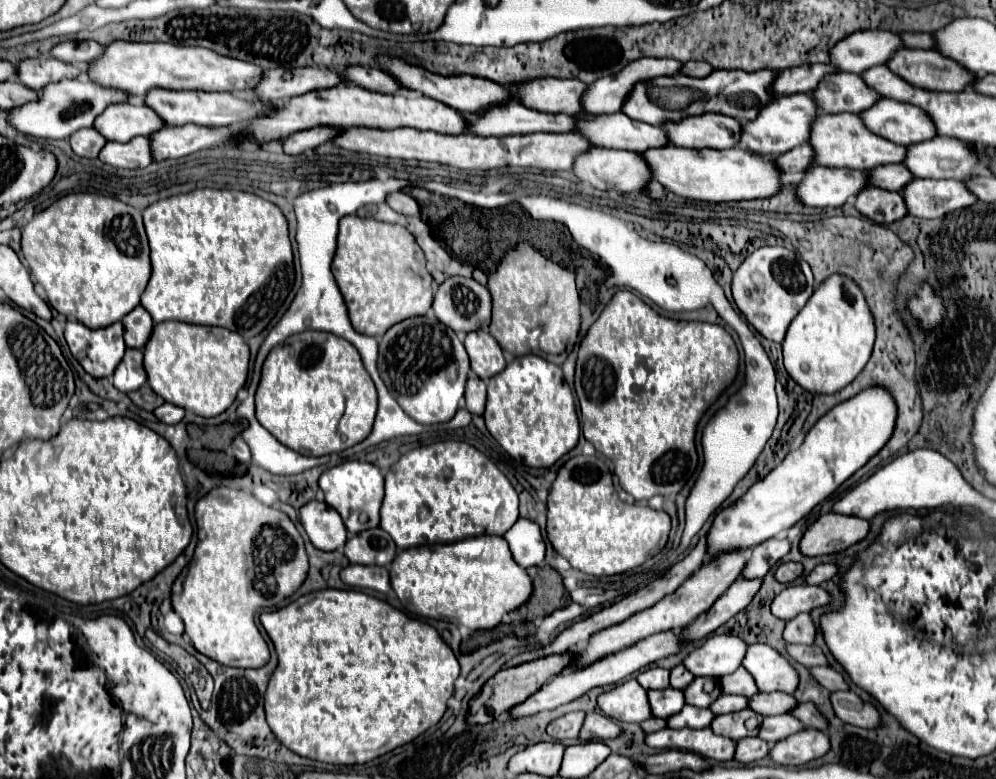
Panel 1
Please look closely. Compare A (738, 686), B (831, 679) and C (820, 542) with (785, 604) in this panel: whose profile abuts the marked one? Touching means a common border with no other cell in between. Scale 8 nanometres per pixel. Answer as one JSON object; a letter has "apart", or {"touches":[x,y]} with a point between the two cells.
{"A":"apart","B":"apart","C":"apart"}

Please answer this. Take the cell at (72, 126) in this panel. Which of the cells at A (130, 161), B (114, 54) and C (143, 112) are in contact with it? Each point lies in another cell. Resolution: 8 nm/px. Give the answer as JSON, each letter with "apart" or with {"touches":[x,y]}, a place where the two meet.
{"A":"apart","B":{"touches":[107,87]},"C":{"touches":[107,107]}}

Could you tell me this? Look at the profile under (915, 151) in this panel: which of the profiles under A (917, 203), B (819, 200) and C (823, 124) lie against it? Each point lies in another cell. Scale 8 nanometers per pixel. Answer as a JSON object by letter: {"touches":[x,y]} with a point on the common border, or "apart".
{"A":{"touches":[938,179]},"B":"apart","C":{"touches":[905,155]}}

